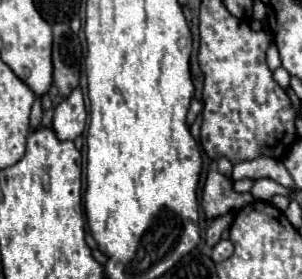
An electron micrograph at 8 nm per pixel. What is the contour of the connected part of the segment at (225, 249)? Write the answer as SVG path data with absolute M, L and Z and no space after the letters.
M226 239L226 241L220 241L220 243L214 245L214 249L212 249L212 259L218 263L218 261L228 259L232 253L234 253L234 245L232 245L232 241Z

